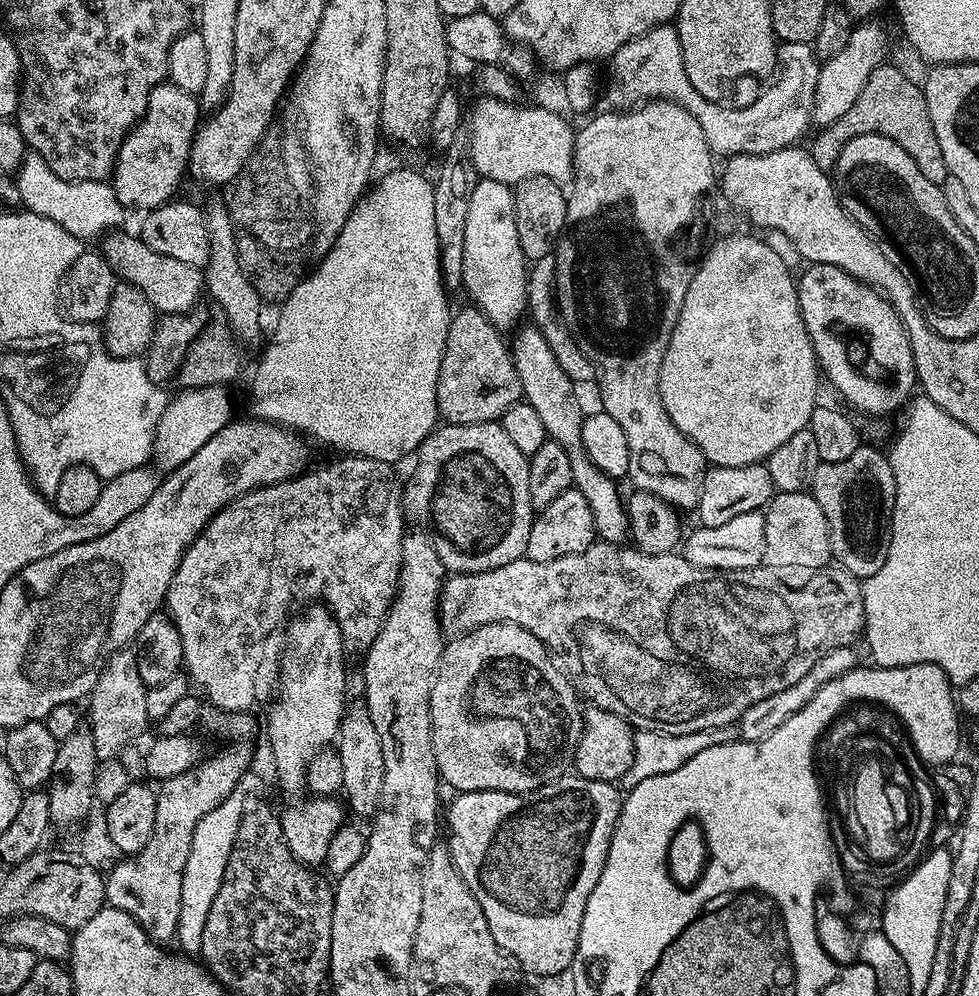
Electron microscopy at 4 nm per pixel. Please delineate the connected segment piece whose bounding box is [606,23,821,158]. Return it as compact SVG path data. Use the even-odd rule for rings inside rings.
M671 23L658 24L646 34L626 42L626 46L607 61L608 100L616 110L631 110L649 100L672 100L690 110L698 120L710 150L717 157L770 154L793 147L799 141L796 139L810 128L820 65L812 44L781 43L776 50L776 81L753 104L745 108L727 108L724 102L702 98L702 94L690 86L675 27Z

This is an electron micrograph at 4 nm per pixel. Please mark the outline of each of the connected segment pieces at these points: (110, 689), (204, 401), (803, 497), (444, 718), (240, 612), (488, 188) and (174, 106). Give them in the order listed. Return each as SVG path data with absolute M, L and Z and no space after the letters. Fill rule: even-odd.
M121 650L109 656L90 697L92 709L89 712L87 709L86 712L97 757L119 757L120 752L133 743L131 740L138 739L143 734L144 727L149 727L150 721L146 714L148 689L138 674L135 651Z
M222 384L177 391L169 399L162 418L158 418L156 433L152 439L151 459L154 464L156 460L161 473L167 474L175 468L181 468L195 452L202 450L202 446L206 446L206 442L210 442L210 438L214 438L214 434L224 428L224 412L230 411L231 408L232 396Z
M777 491L768 501L764 521L766 522L764 564L767 567L777 570L785 570L784 568L815 570L825 567L832 560L826 514L822 514L822 506L818 506L811 491L794 493Z
M483 624L474 629L449 639L444 645L444 654L440 669L430 694L430 714L432 715L432 733L434 734L434 758L438 762L441 781L457 793L462 792L533 792L534 789L558 780L573 767L576 759L576 744L580 741L580 732L584 728L581 697L578 688L560 673L555 664L553 653L547 644L543 644L530 630L517 624Z
M344 454L339 457L341 460L332 460L329 464L320 464L315 468L315 466L309 467L307 470L300 473L299 476L291 476L289 480L283 480L277 484L266 484L262 488L255 488L253 492L248 492L244 496L240 496L236 500L232 500L225 508L220 509L215 516L209 520L207 526L202 529L200 535L197 536L196 540L191 546L184 551L184 557L182 562L178 566L178 570L174 574L174 578L170 582L168 587L168 595L166 597L166 612L167 615L172 617L174 626L178 630L178 634L182 638L182 654L184 655L184 668L186 669L186 675L193 685L196 684L201 688L199 691L218 708L218 710L224 712L252 712L255 709L256 700L264 700L273 695L274 689L277 687L278 681L280 679L280 666L282 663L282 657L284 654L284 649L286 647L286 629L290 623L290 611L288 612L288 607L292 604L292 583L295 582L298 587L300 587L300 592L304 596L316 596L312 598L319 598L324 607L331 612L332 617L338 622L340 627L340 632L344 636L345 641L349 645L361 644L361 646L367 646L373 644L373 642L378 638L380 633L380 628L384 625L385 618L388 617L388 608L392 604L392 598L396 594L397 587L400 582L400 567L402 566L402 542L404 541L404 533L406 531L406 525L404 525L404 520L406 521L406 513L404 511L404 489L402 487L402 480L396 477L396 468L391 464L382 462L381 460L375 460L369 456L357 456L355 454Z
M483 178L477 179L474 186L474 194L470 194L470 210L466 210L466 239L464 248L462 249L462 278L464 283L462 285L463 291L468 291L468 296L473 305L480 309L481 314L488 319L495 328L501 330L515 329L521 317L524 318L528 306L528 269L529 265L526 263L524 255L522 254L522 246L518 246L518 226L514 218L514 192L509 185L502 182L494 182L493 180L485 180Z
M171 82L159 84L152 90L144 117L122 142L116 155L116 165L112 168L110 183L125 210L137 208L140 214L147 214L175 197L172 195L176 187L186 180L192 140L202 120L200 115L202 109L193 93Z

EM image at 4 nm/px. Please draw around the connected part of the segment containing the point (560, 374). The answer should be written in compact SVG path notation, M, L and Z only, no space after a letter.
M523 326L515 329L516 337L510 340L510 351L512 361L518 370L520 387L523 399L530 406L534 406L538 418L542 418L542 426L546 426L546 434L549 440L557 440L566 450L570 458L570 474L572 483L590 502L590 514L594 514L594 526L596 535L603 543L620 544L629 535L628 514L625 512L625 501L620 500L620 492L617 481L612 477L602 474L590 462L586 450L582 446L582 422L584 421L585 409L580 409L580 400L576 397L578 392L577 385L573 384L572 379L558 366L554 359L554 353L550 351L550 345L546 343L546 338L534 326Z

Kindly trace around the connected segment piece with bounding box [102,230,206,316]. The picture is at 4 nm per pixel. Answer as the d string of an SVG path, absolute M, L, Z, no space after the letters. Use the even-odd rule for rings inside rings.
M113 230L103 237L102 255L105 262L116 273L121 281L138 286L146 298L156 308L157 313L164 316L180 316L190 312L201 303L200 292L205 291L204 273L201 269L190 266L186 262L178 262L178 258L166 258L166 254L158 254L158 250L150 250L139 235L127 236L124 230Z

